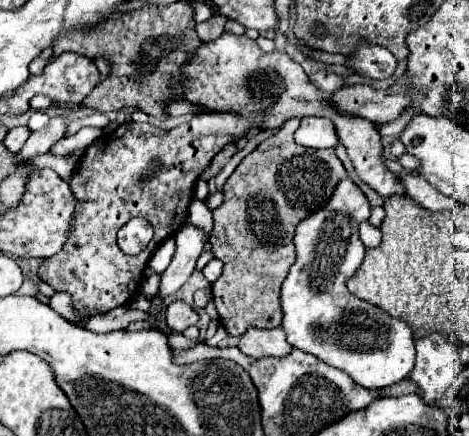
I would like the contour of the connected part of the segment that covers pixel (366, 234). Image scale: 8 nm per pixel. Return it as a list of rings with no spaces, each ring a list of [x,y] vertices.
[[[368,221],[360,225],[360,239],[362,239],[362,243],[366,247],[378,247],[380,245],[380,237],[382,237],[380,229],[374,229]]]

